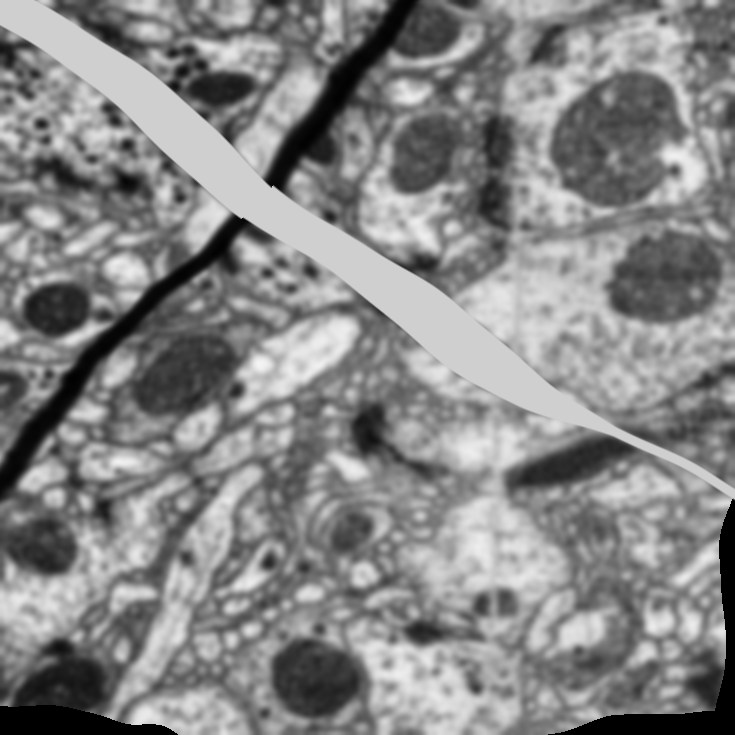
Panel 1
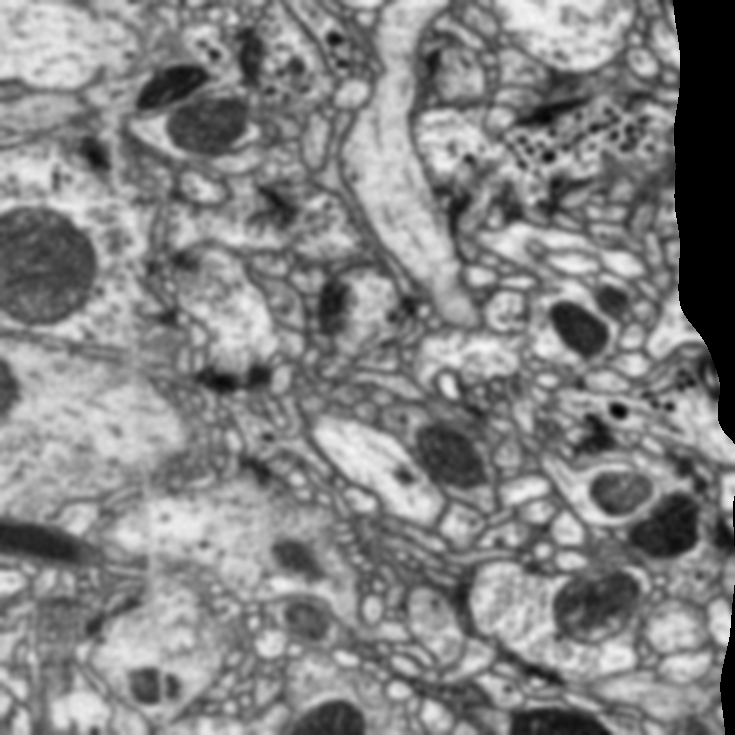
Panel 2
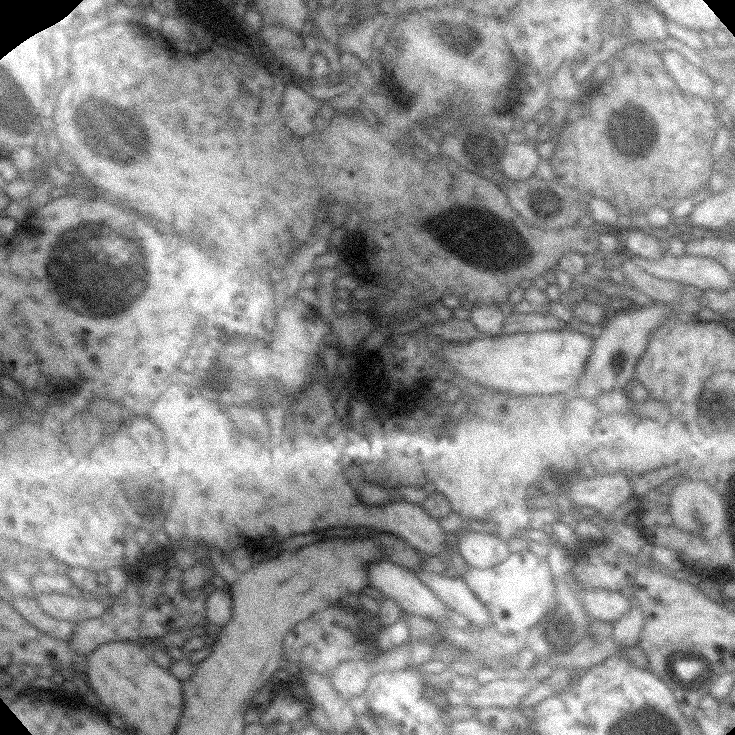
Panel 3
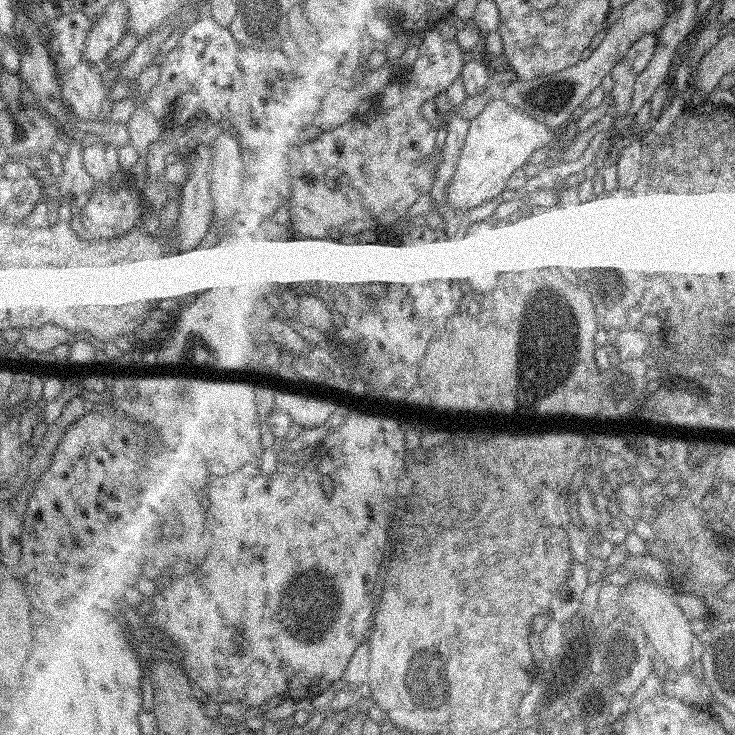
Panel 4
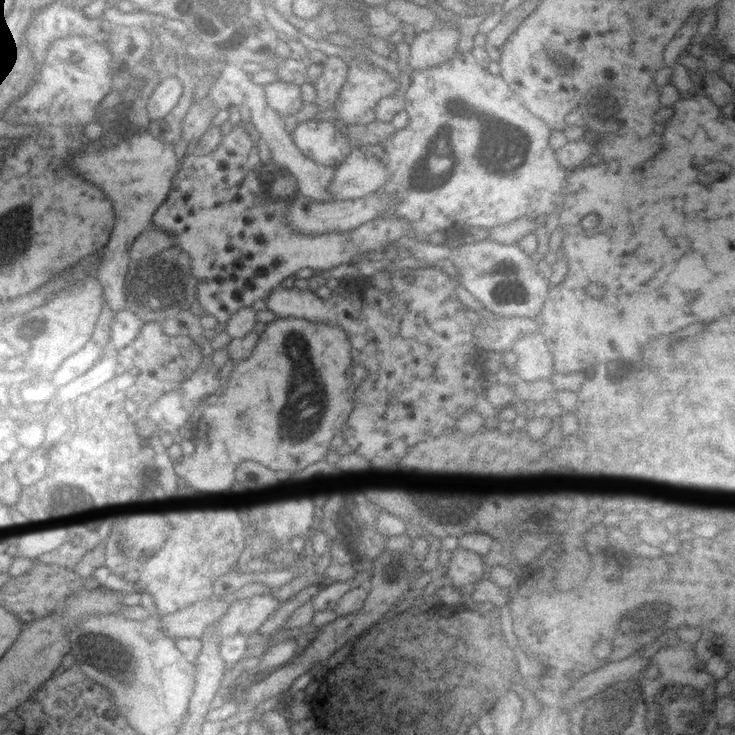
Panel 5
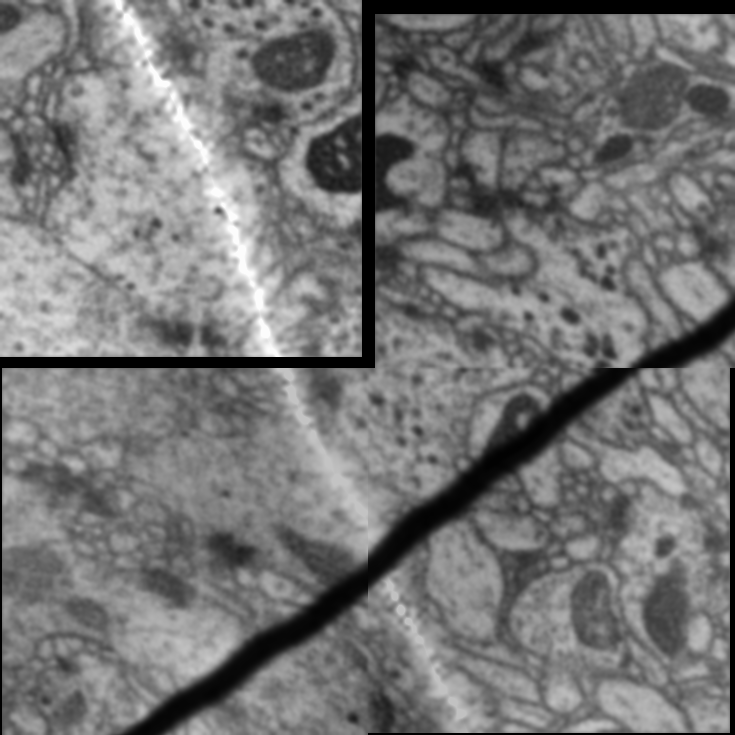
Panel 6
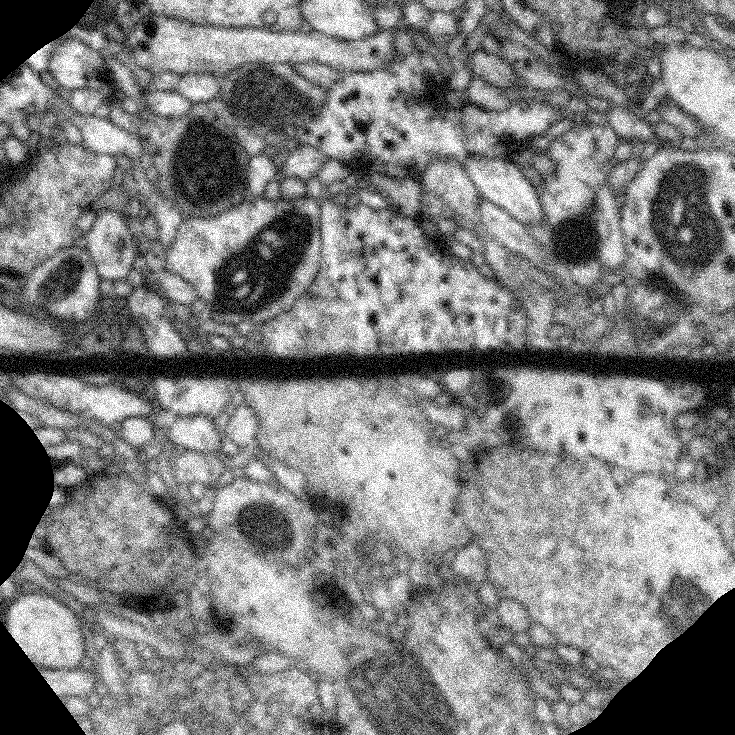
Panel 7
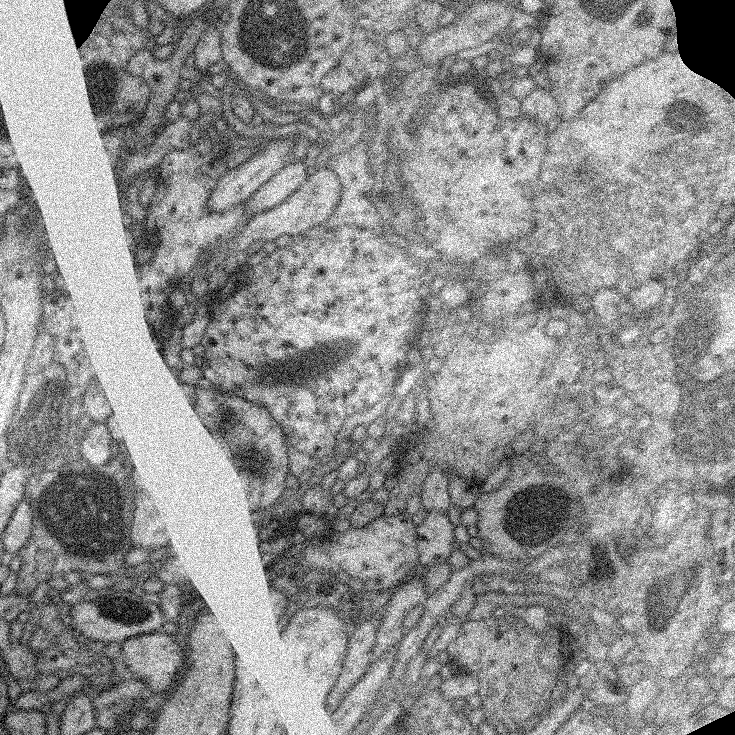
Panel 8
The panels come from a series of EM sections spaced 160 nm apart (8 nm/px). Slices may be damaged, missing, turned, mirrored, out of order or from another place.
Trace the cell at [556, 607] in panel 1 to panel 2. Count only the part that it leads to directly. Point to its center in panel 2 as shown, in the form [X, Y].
[126, 724]

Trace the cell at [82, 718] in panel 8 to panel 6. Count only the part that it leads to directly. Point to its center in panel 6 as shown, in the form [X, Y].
[700, 630]

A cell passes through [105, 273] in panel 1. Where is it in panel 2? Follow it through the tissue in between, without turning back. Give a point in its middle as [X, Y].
[505, 312]

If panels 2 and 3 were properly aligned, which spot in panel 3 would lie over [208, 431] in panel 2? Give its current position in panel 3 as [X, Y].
[333, 269]

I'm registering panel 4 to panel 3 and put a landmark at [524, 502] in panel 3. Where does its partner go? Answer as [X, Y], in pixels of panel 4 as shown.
[332, 127]

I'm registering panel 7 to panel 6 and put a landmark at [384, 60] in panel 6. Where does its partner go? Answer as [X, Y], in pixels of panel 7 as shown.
[660, 132]

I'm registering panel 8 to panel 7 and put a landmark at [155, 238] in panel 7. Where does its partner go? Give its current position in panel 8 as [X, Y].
[127, 576]

